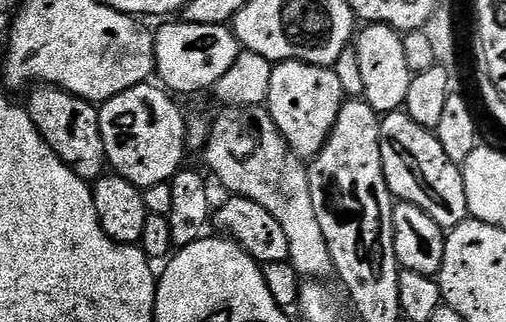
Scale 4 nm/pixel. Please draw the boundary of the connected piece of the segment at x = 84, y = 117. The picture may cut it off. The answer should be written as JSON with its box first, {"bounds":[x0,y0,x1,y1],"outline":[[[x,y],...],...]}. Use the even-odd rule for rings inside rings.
{"bounds":[27,85,107,181],"outline":[[[37,85],[28,92],[27,110],[37,132],[51,145],[51,149],[72,171],[86,181],[96,181],[106,174],[107,160],[103,133],[99,129],[98,108],[86,99],[75,97],[61,87]]]}

